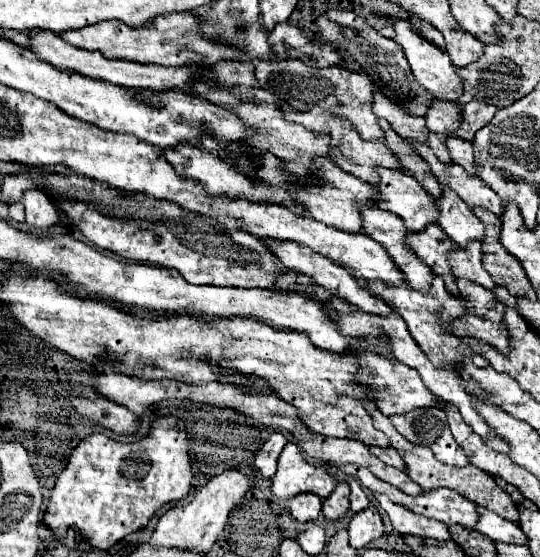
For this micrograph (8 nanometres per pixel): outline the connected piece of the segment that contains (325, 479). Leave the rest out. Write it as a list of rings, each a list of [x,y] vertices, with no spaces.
[[[288,442],[278,456],[278,470],[272,478],[272,494],[276,498],[292,498],[296,494],[316,494],[322,500],[332,494],[336,480],[322,466],[308,464],[298,446]]]

